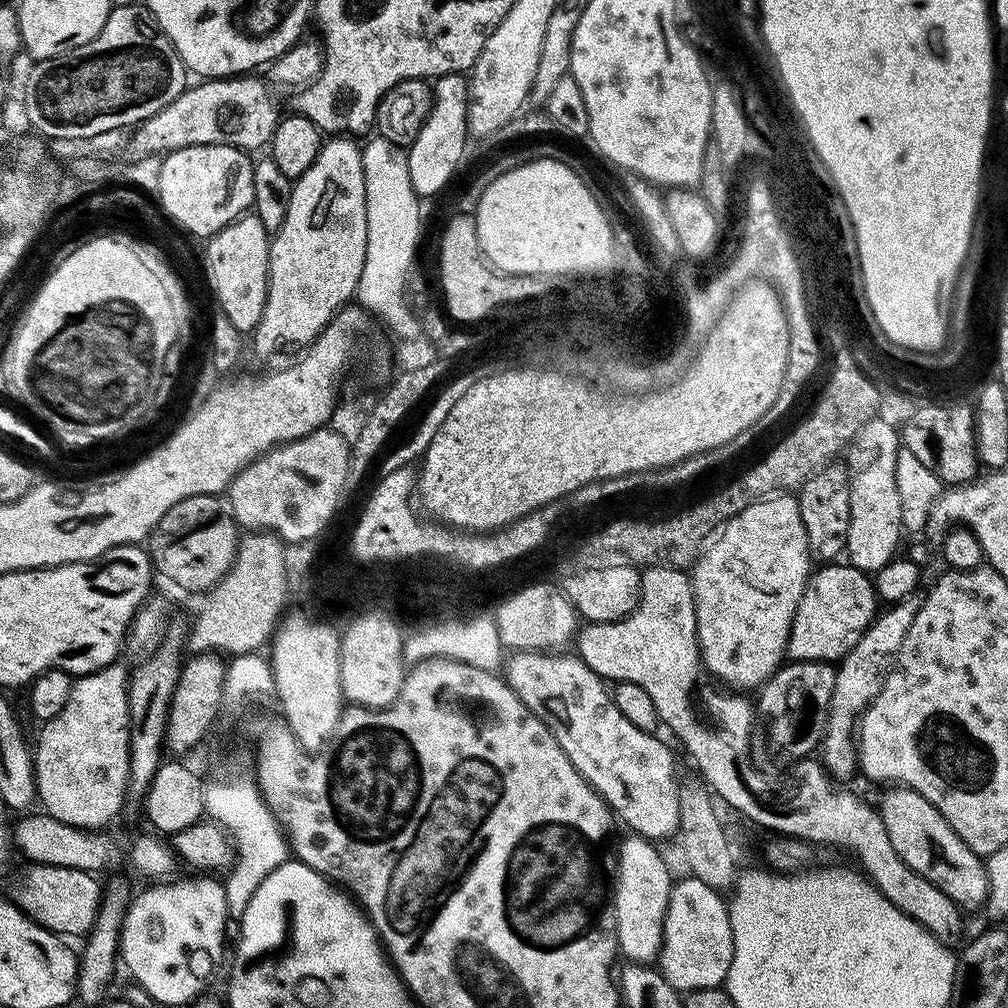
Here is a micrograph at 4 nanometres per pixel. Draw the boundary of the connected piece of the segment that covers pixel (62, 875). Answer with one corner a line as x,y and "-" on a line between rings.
32,864
24,872
24,880
16,880
12,884
10,899
25,916
35,924
41,924
50,932
61,937
87,937
94,922
98,918
100,901
102,899
102,884
91,872
74,870
66,866
46,866

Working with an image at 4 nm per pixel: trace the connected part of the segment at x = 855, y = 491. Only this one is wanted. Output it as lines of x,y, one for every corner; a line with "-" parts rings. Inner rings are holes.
875,417
858,430
844,454
844,465
848,469
850,482
850,529
847,530
847,561
856,569
875,574
885,567
896,555
901,534
904,534
902,504
896,482
896,464
902,449
902,438
899,429

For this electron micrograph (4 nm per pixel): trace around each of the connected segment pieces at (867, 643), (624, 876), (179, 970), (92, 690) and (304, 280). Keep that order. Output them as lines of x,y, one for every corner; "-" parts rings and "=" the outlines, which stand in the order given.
910,595
897,604
885,607
872,621
872,625
858,638
858,646
850,650
836,668
834,694
828,707
828,720
824,724
822,741
822,763
828,769
828,775
836,782
848,782
858,772
858,718
867,710
869,704
884,687
886,669
893,663
896,652
902,646
902,638
906,638
906,630
914,622
914,614
918,614
920,600
=
635,834
625,837
618,847
612,893
618,952
625,961
651,965
659,957
664,941
664,919
674,881
667,873
661,849
653,841
=
192,874
189,880
180,880
181,878
172,878
167,882
156,882
148,888
145,892
140,892
131,897
128,905
128,910
124,914
124,924
120,928
120,950
118,953
119,959
128,967
128,972
157,1000
160,1004
188,1004
201,999
204,987
208,984
208,979
212,976
212,971
216,968
216,959
224,952
224,931
227,930
228,924
230,924
230,917
228,914
228,906
226,900
226,894
224,893
223,883
216,878
213,878
208,874
=
123,662
108,664
88,676
73,679
70,699
62,714
39,725
40,737
34,740
36,766
36,795
44,803
43,811
75,828
100,830
124,808
124,796
129,795
128,771
130,770
130,738
132,719
128,705
130,668
=
348,134
325,139
314,162
292,185
286,222
268,246
268,293
262,318
251,333
252,348
260,356
272,356
291,344
307,346
320,335
336,313
355,297
358,278
366,262
366,178
362,174
362,148

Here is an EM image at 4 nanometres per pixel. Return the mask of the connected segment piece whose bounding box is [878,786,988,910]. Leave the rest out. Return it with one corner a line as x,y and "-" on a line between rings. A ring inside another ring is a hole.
892,786
878,803
878,811
882,818
882,826
886,826
886,834
890,834
890,846
898,854
910,870
914,870
922,878
926,878
942,894
946,894
961,909
978,909
988,897
988,880
985,861
946,822
946,818
920,792
908,787

